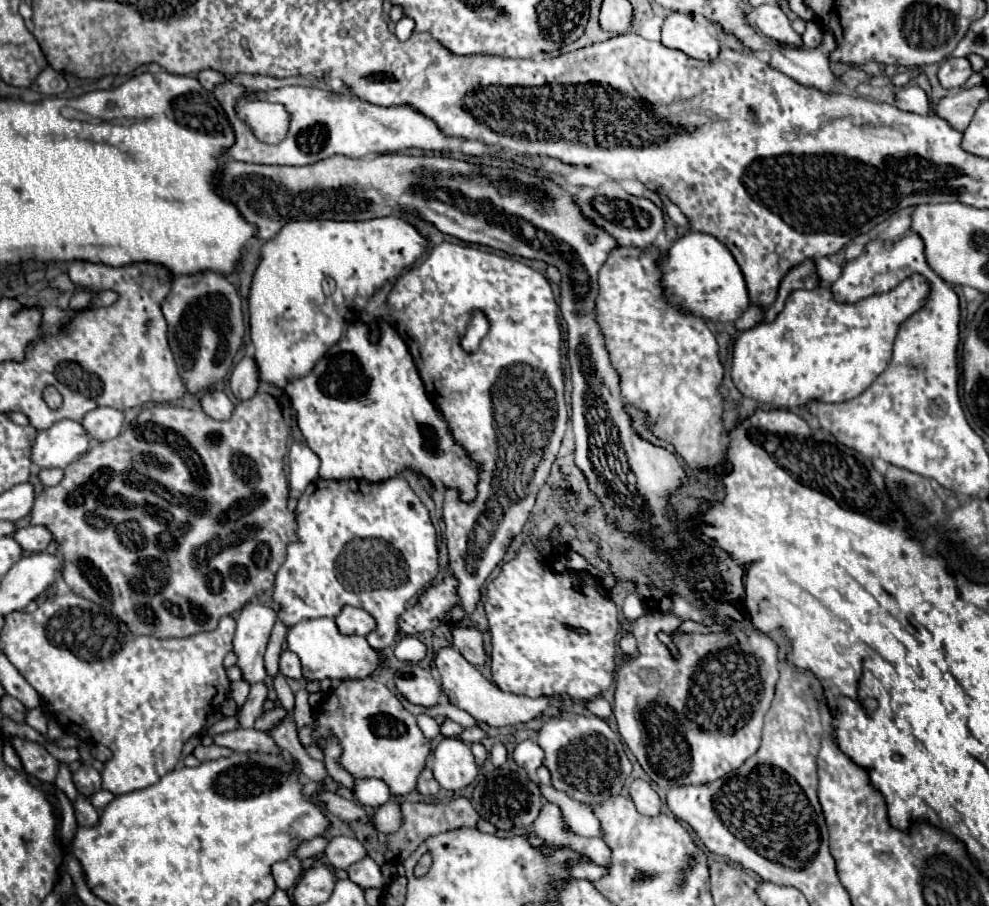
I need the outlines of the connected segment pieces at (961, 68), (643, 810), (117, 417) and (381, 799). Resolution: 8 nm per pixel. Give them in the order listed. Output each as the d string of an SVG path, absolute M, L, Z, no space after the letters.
M949 57L943 61L943 65L939 69L939 81L945 89L957 89L969 79L971 73L973 73L973 69L965 57L961 57L961 59Z
M635 779L629 785L629 793L631 793L631 799L633 799L633 803L635 803L635 807L641 815L659 815L661 799L649 783L645 783L641 779Z
M99 407L85 415L83 427L93 439L107 441L107 439L115 439L121 433L123 421L125 421L123 411L111 407Z
M367 777L367 779L355 779L355 789L353 795L357 797L357 801L361 801L363 805L383 805L391 799L389 787L375 777Z

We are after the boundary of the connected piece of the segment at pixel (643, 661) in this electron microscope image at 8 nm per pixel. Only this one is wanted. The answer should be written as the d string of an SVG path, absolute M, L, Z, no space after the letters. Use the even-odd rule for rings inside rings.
M683 595L673 597L673 605L667 611L651 609L645 605L645 615L635 621L621 621L623 633L631 633L637 639L637 655L617 669L615 705L619 733L625 739L631 753L637 757L643 771L663 789L677 785L701 785L715 781L749 759L761 743L761 729L767 709L771 707L775 685L779 679L779 645L775 639L761 631L749 631L743 627L729 627L721 633L683 633L679 625L683 621L697 621L701 625L713 625L715 615L701 603ZM657 633L671 635L677 647L677 657L671 655Z

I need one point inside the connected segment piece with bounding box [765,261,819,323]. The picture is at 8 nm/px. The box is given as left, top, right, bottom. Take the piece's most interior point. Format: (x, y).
(803, 276)

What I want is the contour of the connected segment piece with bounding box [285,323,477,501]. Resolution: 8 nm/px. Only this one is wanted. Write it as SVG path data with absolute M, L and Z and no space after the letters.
M363 323L349 325L345 339L333 345L315 369L285 387L295 411L297 425L307 439L311 451L321 459L319 475L323 479L367 479L385 481L401 473L405 467L429 477L437 487L455 487L463 501L473 501L477 495L477 465L465 455L461 445L455 445L443 415L429 401L419 371L405 341L391 325L381 323L379 343L369 341L369 329Z

